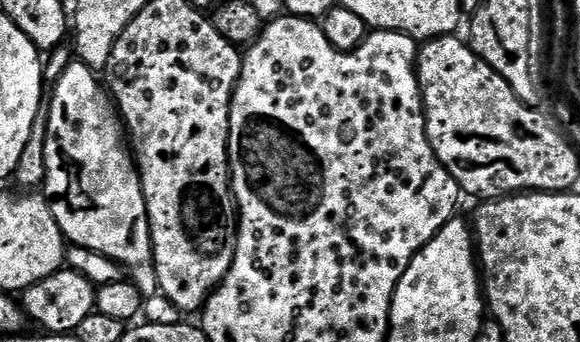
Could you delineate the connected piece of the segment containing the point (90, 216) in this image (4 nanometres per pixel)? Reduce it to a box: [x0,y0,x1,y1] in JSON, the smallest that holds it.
[43,62,158,298]

